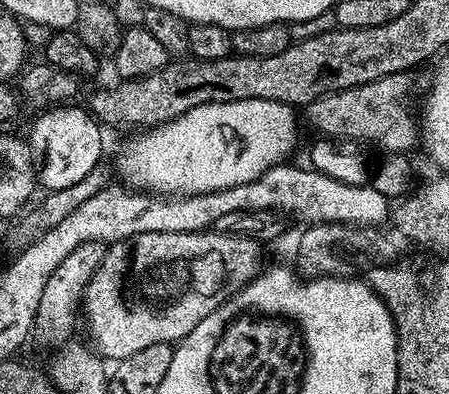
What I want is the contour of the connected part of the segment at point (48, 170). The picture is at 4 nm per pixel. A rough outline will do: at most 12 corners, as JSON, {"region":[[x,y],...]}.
{"region":[[76,104],[44,110],[29,129],[45,191],[75,187],[102,164],[101,132]]}

